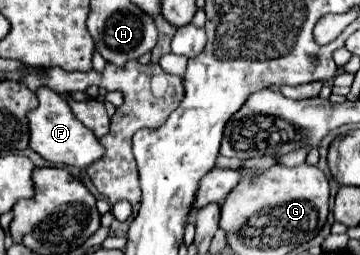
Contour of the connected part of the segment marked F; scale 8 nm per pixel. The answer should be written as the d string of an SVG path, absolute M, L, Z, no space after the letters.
M41 86L37 92L39 104L37 108L27 112L29 118L29 148L33 148L39 156L43 156L47 162L53 164L67 164L81 170L87 170L89 164L93 164L97 158L101 158L103 146L99 140L91 134L89 128L85 128L69 110L69 104L63 96L49 90L47 86Z

